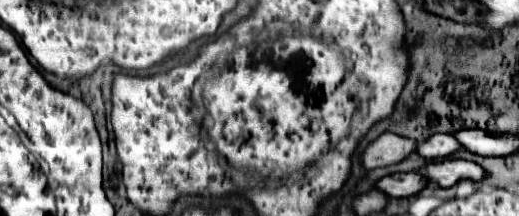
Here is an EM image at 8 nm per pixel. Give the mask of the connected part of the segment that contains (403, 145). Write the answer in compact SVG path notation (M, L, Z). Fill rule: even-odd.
M383 133L363 153L363 165L367 169L375 169L375 167L389 167L401 163L403 159L415 153L415 147L417 147L415 139L399 137L395 133Z

